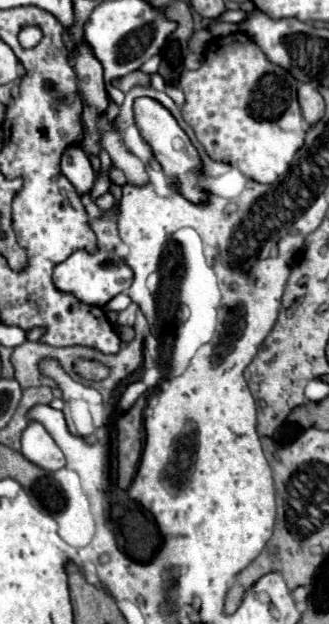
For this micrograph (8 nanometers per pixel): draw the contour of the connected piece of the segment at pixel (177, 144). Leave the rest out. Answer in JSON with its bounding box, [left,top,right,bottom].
[135,99,209,205]

